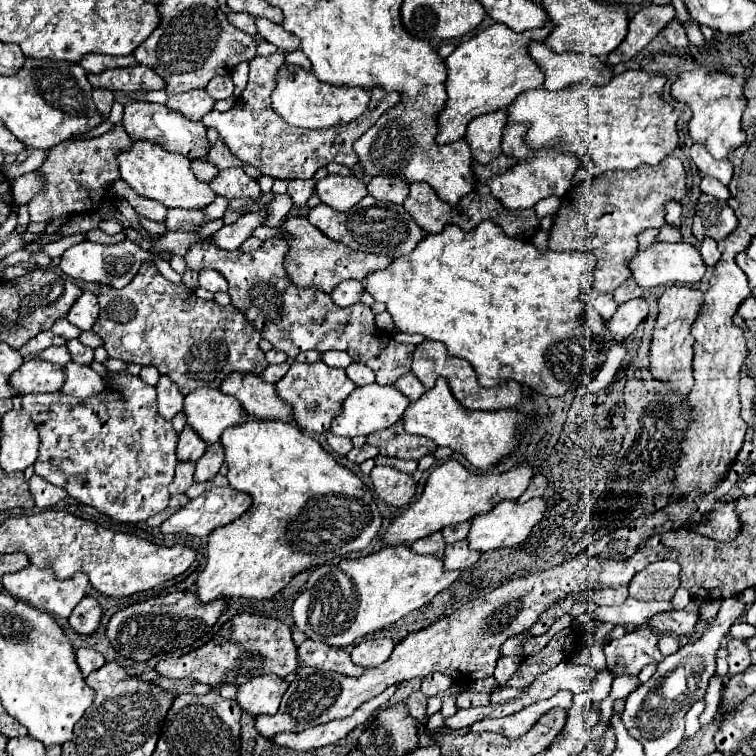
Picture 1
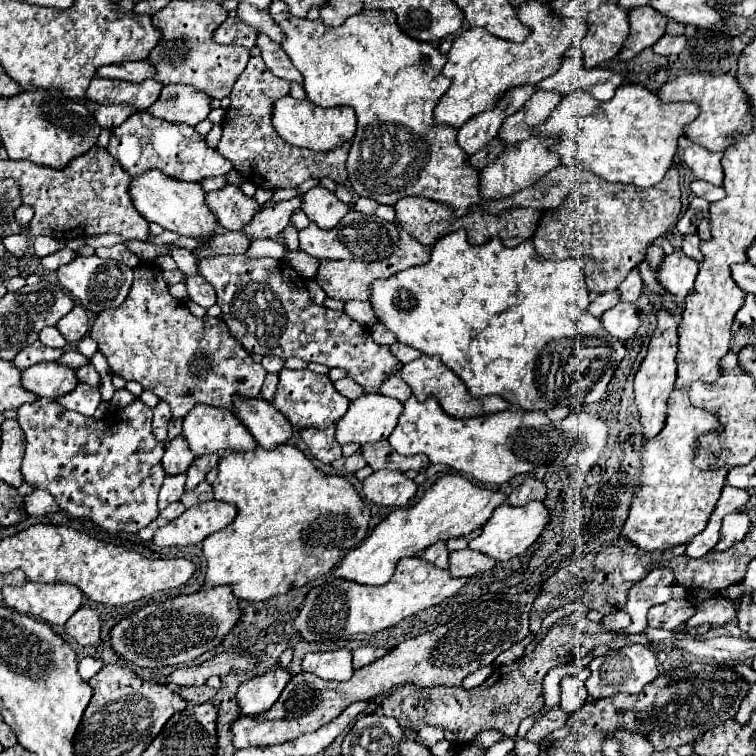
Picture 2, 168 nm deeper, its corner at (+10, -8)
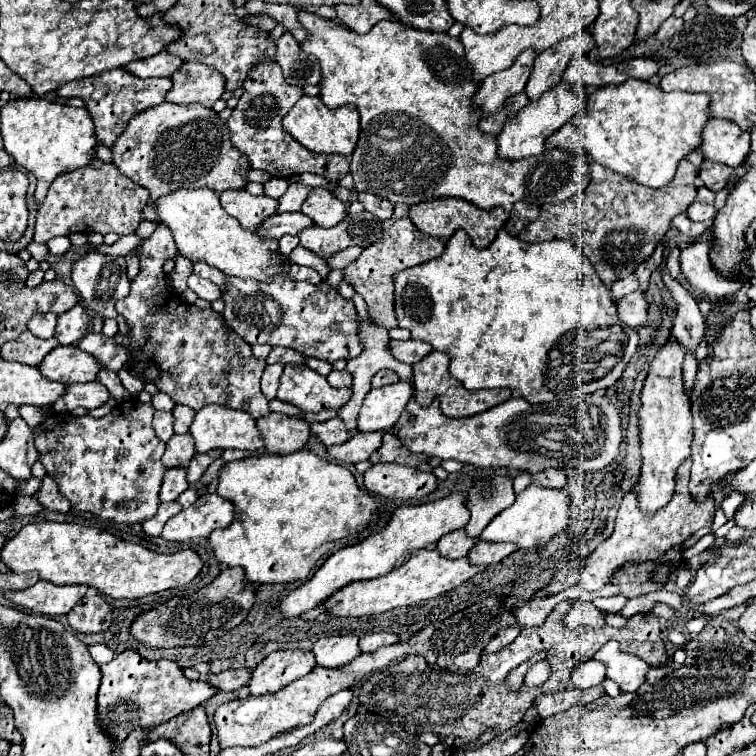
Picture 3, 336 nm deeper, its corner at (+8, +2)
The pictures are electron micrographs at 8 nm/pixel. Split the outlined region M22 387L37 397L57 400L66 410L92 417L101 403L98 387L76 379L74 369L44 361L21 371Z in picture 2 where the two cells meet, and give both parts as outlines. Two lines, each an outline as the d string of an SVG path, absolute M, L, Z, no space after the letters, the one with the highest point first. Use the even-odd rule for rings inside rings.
M44 361L21 371L22 387L37 397L57 400L78 385L74 369L55 361Z
M78 381L78 385L75 386L74 390L68 394L64 394L64 396L60 396L57 401L66 410L92 417L99 406L98 404L101 403L100 396L98 387L89 386L86 383Z

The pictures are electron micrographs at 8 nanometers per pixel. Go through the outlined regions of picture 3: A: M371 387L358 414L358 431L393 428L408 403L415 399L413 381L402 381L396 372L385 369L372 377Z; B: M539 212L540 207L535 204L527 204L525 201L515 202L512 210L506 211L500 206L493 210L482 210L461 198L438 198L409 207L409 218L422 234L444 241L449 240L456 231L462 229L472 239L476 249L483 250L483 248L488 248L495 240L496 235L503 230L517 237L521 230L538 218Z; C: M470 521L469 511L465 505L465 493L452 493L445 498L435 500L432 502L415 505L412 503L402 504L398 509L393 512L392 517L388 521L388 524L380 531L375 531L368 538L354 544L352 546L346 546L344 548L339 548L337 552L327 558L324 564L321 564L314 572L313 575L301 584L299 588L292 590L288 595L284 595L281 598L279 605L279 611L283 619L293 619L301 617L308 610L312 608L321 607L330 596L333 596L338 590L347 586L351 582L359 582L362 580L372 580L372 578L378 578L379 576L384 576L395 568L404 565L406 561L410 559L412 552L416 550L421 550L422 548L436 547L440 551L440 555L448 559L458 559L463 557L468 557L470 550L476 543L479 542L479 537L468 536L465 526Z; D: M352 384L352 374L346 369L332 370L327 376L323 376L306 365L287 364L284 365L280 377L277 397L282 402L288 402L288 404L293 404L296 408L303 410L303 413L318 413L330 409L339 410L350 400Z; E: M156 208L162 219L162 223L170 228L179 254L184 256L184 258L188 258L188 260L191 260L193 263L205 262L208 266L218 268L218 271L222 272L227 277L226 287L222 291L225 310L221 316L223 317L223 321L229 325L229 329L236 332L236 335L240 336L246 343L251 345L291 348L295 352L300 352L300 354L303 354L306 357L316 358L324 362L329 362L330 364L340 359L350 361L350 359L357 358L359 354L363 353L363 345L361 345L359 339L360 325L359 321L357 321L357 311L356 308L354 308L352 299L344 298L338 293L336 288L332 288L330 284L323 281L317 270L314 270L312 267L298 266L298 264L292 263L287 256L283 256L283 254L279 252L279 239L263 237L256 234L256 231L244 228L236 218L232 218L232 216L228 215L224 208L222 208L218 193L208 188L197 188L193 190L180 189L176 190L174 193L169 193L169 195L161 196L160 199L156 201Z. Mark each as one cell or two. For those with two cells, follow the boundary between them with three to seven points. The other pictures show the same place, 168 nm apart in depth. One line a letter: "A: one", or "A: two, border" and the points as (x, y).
A: two, border (399, 380), (385, 385), (372, 389)
B: one
C: two, border (464, 528), (461, 527), (446, 533), (433, 545)
D: two, border (325, 376), (327, 381), (334, 387), (350, 387)
E: two, border (226, 276), (267, 282), (283, 273), (293, 280), (315, 284), (322, 281)

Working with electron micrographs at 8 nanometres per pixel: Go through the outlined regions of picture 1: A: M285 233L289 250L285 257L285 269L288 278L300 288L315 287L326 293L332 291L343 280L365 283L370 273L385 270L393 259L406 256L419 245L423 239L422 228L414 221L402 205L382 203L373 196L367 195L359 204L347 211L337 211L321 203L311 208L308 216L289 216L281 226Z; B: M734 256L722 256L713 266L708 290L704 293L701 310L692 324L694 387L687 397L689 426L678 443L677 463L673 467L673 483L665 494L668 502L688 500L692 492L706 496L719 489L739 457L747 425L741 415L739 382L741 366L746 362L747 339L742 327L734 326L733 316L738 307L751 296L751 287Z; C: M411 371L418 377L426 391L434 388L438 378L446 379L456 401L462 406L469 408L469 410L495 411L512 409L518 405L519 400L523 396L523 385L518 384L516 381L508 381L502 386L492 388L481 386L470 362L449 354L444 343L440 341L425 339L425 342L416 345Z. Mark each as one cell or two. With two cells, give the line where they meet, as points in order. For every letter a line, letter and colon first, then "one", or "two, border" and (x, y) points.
A: two, border (307, 218), (310, 223), (332, 240), (339, 241), (357, 251), (387, 254), (392, 259)
B: one
C: one

